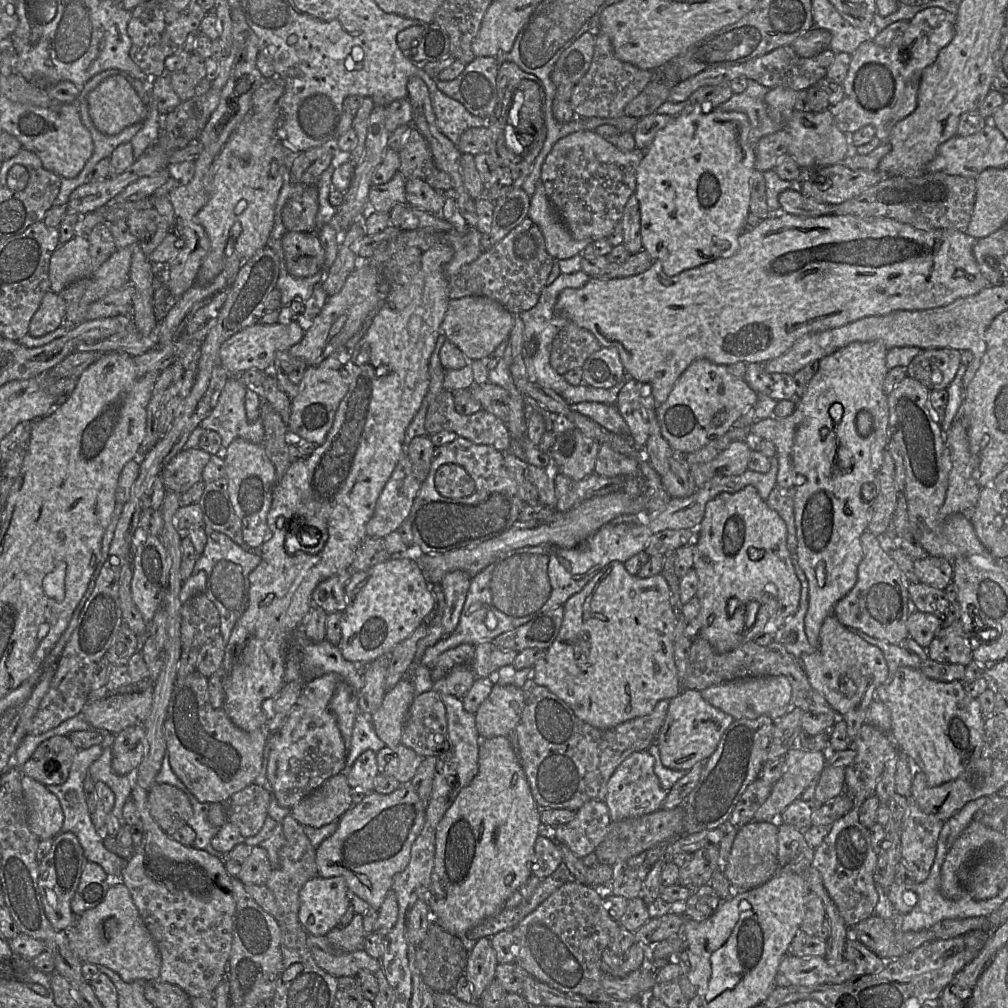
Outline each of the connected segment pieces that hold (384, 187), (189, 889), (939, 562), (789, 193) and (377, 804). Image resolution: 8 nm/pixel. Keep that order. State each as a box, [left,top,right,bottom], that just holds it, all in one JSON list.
[[368,173,407,213],[121,781,236,997],[913,555,953,591],[778,189,834,217],[316,784,426,910]]

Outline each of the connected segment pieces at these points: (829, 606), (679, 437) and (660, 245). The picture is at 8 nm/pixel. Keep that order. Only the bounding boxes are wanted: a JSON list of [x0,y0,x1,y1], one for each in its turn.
[[750,341,889,649],[657,358,756,453],[634,109,755,276]]

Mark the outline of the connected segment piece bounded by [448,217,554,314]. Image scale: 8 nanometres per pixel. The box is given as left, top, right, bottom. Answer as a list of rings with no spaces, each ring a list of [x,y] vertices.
[[[526,217],[493,248],[484,251],[475,261],[464,265],[457,274],[448,279],[448,296],[451,300],[465,296],[484,296],[497,301],[510,313],[520,314],[538,303],[541,291],[551,273],[553,260],[554,258],[546,250],[541,229]]]

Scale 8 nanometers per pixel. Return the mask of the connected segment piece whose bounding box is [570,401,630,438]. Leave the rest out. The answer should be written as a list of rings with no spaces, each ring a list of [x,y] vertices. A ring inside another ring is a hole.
[[[584,401],[571,404],[570,409],[589,417],[612,433],[630,438],[630,429],[614,404]]]

